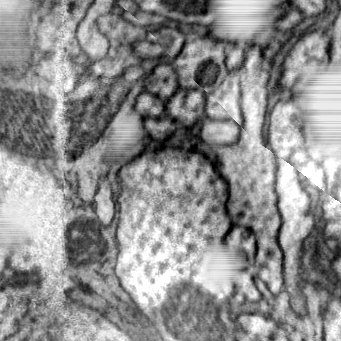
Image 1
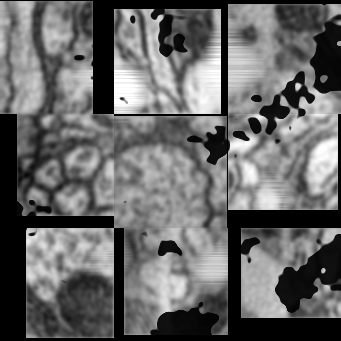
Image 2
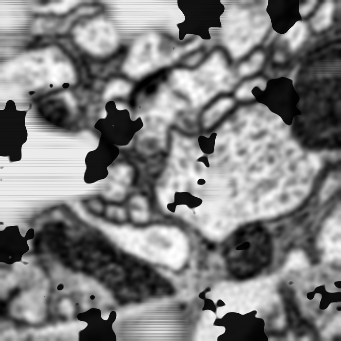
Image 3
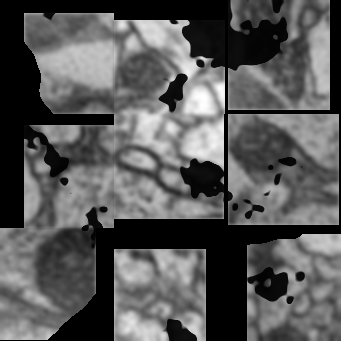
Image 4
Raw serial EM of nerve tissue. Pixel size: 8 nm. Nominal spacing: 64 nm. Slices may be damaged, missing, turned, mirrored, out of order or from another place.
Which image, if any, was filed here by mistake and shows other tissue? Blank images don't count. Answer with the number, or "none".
none

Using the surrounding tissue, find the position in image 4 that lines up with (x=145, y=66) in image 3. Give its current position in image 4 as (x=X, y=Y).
(x=126, y=334)

